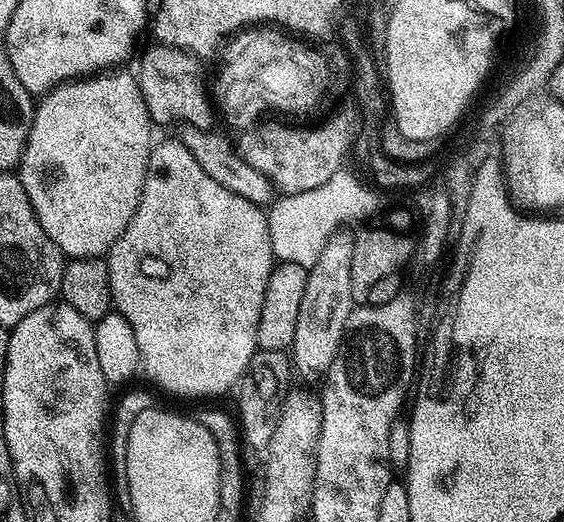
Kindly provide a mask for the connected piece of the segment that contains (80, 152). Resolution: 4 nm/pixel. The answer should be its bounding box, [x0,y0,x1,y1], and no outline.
[18,68,154,259]

